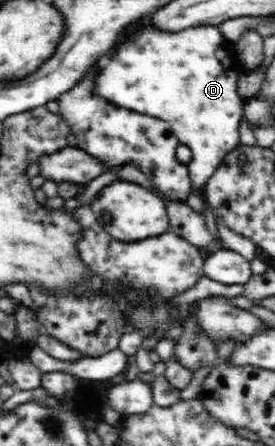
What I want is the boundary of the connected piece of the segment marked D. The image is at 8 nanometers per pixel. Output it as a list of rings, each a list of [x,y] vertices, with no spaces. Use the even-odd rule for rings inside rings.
[[[218,25],[186,28],[174,34],[161,33],[151,26],[137,26],[137,30],[127,34],[125,42],[118,44],[102,61],[99,72],[92,78],[92,94],[116,107],[165,120],[180,144],[191,149],[192,157],[187,164],[190,180],[193,186],[203,188],[223,157],[241,144],[239,127],[243,120],[245,100],[236,91],[236,70],[240,62],[234,56],[233,45],[219,32]]]

